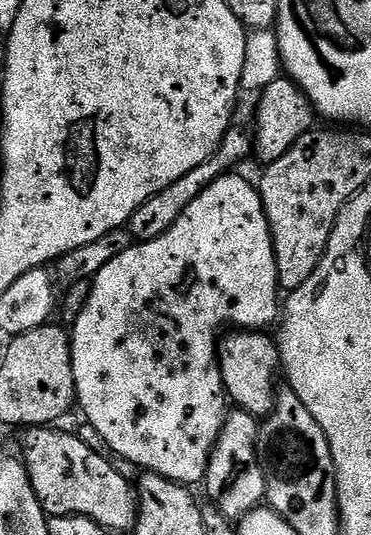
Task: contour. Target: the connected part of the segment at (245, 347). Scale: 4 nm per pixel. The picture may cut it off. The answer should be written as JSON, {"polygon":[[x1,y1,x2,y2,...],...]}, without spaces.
{"polygon":[[228,331,219,338,216,346,216,358,227,400,235,408,245,409,257,419,267,417,275,405,278,392,276,373,278,377,282,369,280,346,273,338,271,341,268,335,264,331]]}

